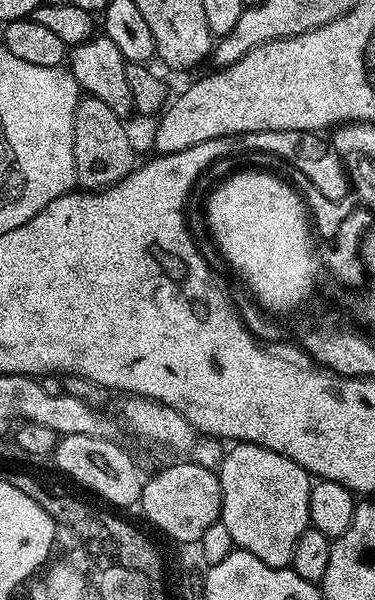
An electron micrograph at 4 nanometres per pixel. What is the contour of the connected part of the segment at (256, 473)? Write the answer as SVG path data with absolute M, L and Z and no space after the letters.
M257 442L235 443L235 445L225 453L218 473L220 476L220 487L222 488L222 512L220 513L220 521L226 524L226 528L232 537L233 547L258 556L258 560L262 560L262 564L266 564L270 568L291 567L292 557L294 556L294 544L298 544L298 536L302 536L302 532L309 529L310 526L308 517L310 516L310 492L312 491L314 481L313 475L309 474L307 470L303 470L298 464L294 464L294 460L290 460L286 456L282 456L278 452L274 452L265 446L259 446Z

